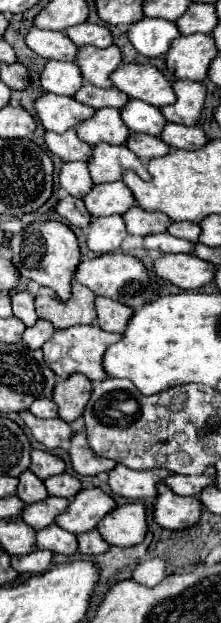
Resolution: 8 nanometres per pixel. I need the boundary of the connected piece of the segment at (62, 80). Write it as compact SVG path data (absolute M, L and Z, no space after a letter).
M48 62L40 74L40 84L44 92L74 96L76 88L82 86L82 76L78 76L78 66L74 62Z

